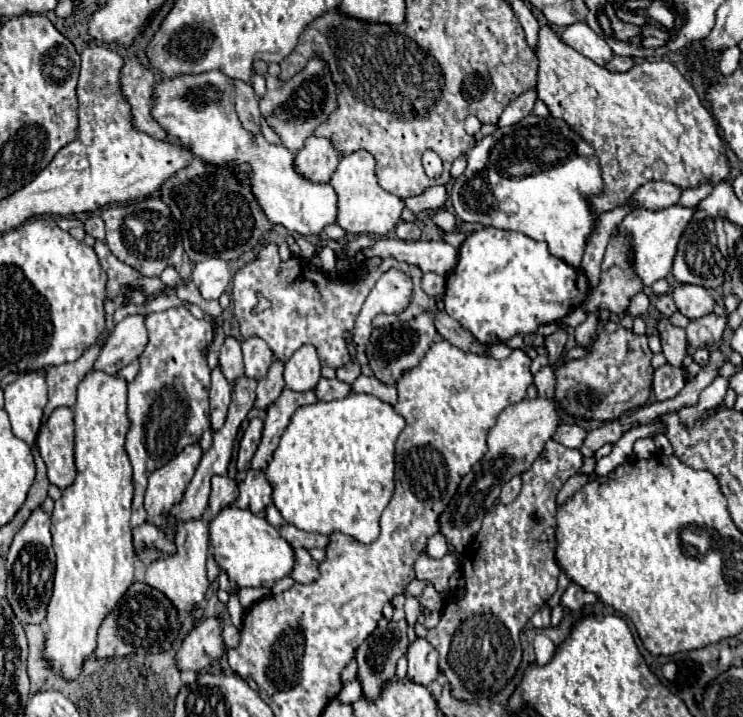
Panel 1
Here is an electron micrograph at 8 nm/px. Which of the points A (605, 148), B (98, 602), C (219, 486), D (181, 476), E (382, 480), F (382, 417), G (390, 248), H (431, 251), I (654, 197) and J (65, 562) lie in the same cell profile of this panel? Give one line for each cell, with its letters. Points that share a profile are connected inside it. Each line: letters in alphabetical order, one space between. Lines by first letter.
A
B J
C
D
E F
G H
I

